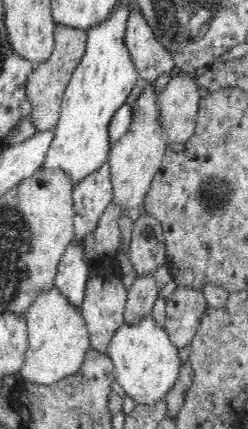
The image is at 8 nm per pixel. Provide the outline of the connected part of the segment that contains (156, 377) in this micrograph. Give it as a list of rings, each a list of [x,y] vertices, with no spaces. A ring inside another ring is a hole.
[[[152,315],[142,316],[132,323],[122,322],[106,350],[114,363],[116,381],[135,404],[153,405],[174,386],[181,365],[178,347],[171,341],[165,327],[154,321]]]

